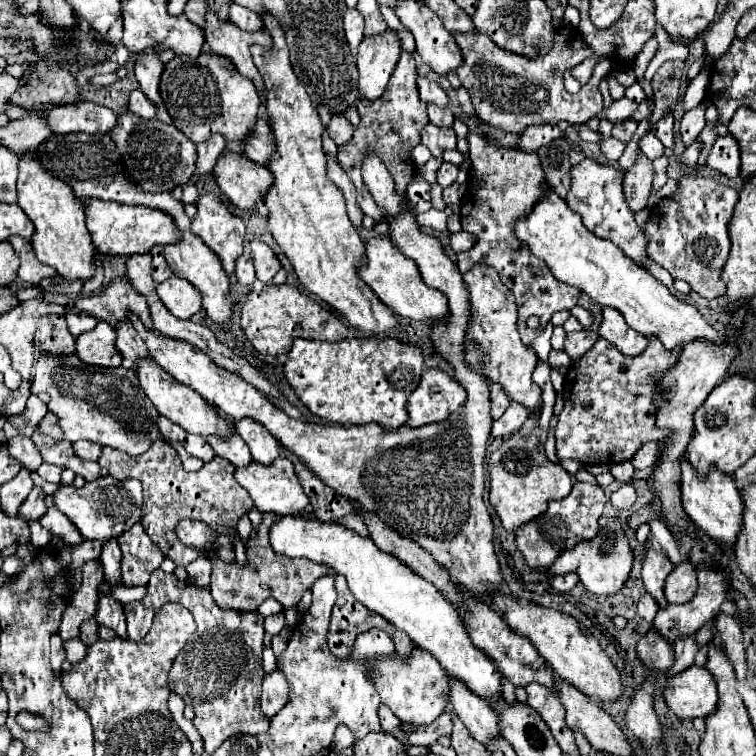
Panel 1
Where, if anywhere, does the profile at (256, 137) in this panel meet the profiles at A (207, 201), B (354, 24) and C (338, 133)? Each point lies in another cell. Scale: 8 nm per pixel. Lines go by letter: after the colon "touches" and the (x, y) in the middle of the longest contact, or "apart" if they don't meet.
A: apart
B: apart
C: apart

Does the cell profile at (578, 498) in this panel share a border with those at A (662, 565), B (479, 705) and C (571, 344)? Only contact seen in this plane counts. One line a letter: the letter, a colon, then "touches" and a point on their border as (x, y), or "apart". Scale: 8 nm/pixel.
A: apart
B: apart
C: apart

